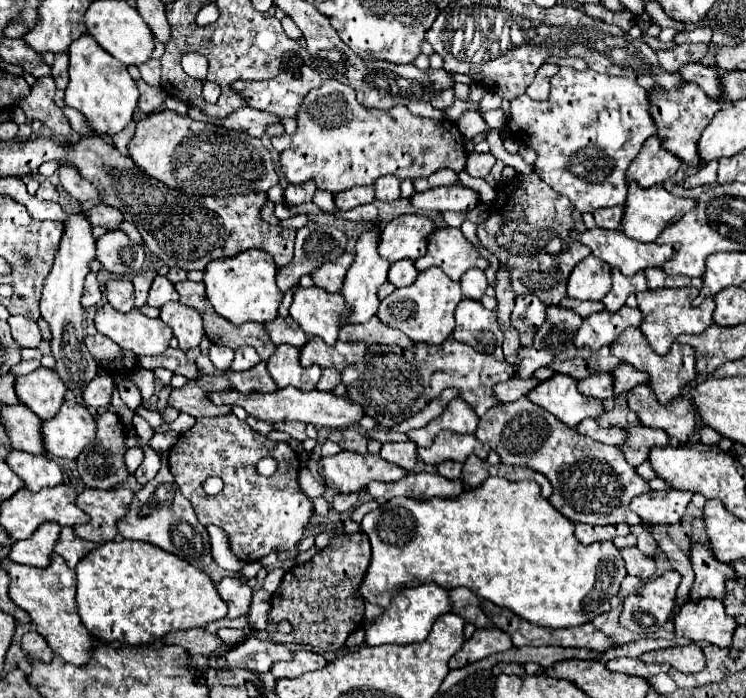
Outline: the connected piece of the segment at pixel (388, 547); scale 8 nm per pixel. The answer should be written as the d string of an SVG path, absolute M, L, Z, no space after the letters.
M491 476L481 486L469 488L455 498L391 498L363 518L361 530L371 542L371 564L359 586L359 594L381 608L387 608L391 596L403 588L435 582L447 590L465 586L477 596L511 610L531 624L569 628L599 616L605 600L617 596L619 584L627 576L625 562L615 544L593 542L585 546L577 542L573 524L541 496L541 490L533 480L509 482Z

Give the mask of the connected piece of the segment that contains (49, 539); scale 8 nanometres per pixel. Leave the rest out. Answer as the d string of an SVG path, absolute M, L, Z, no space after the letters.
M45 522L43 526L39 526L39 530L35 530L35 534L27 540L19 540L11 546L9 558L17 564L27 564L27 566L35 566L35 568L45 568L53 546L59 538L61 526L57 522Z

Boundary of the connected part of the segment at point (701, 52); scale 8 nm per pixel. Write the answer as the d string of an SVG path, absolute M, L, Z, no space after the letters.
M677 44L669 50L655 50L659 66L665 72L677 72L687 62L697 62L707 54L705 44Z

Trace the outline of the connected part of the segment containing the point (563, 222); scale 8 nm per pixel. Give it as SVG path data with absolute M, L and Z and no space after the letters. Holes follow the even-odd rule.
M535 172L519 174L509 184L503 186L503 196L499 200L495 200L495 206L491 206L489 218L477 226L477 238L479 238L481 246L485 246L491 254L497 256L501 268L505 268L509 272L511 288L515 290L517 296L535 294L547 306L551 306L551 304L555 306L555 304L559 304L559 300L563 300L567 296L567 292L565 292L567 278L569 278L571 270L575 268L575 264L591 254L591 250L587 246L571 240L571 230L579 230L579 232L585 230L583 220L579 220L579 218L573 220L573 216L575 216L575 208L571 206L569 198L553 192ZM543 240L553 240L553 246L545 246Z

